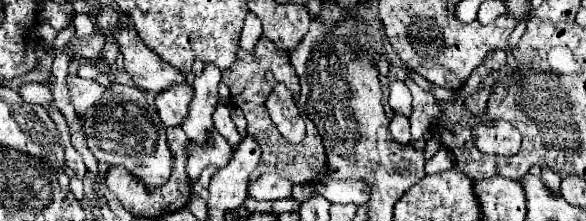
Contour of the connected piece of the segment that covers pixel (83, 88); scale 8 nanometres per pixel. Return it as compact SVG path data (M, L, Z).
M68 76L66 82L70 86L70 98L78 116L84 116L84 112L92 108L96 100L100 100L100 94L104 94L106 90L96 80L84 80L78 76Z

